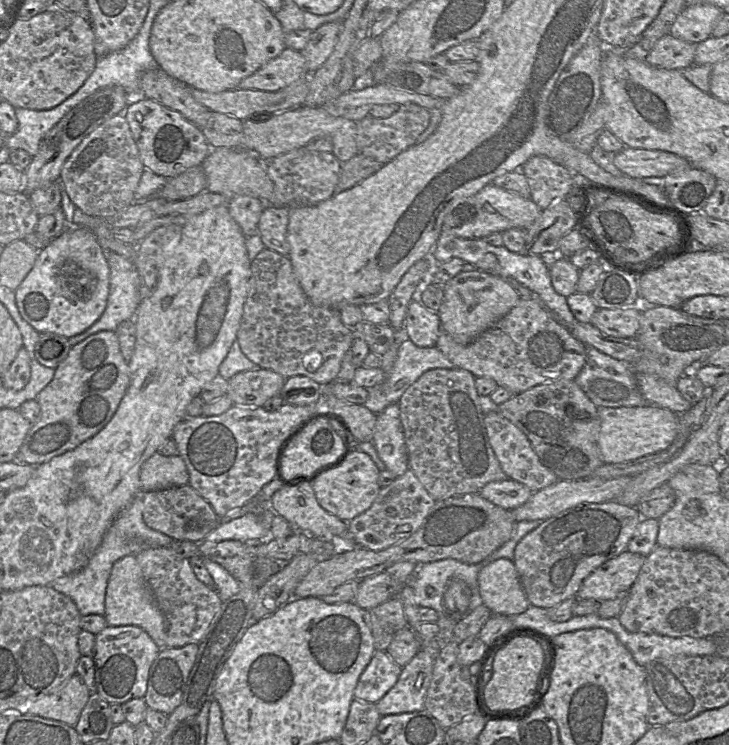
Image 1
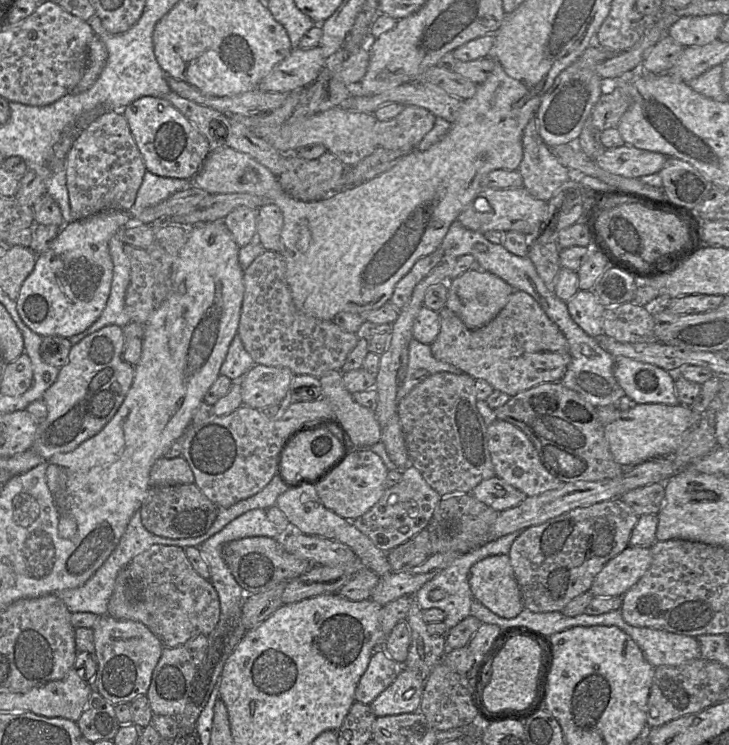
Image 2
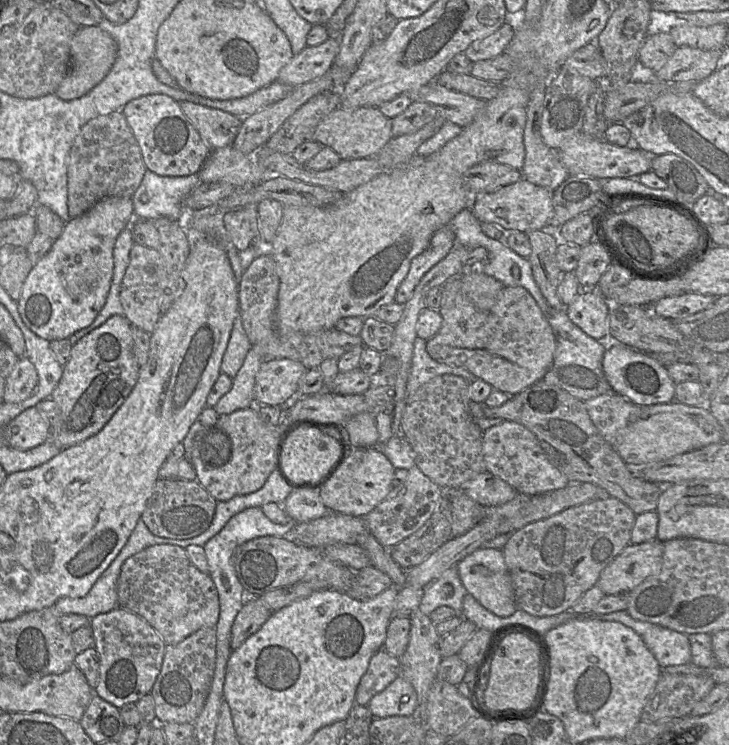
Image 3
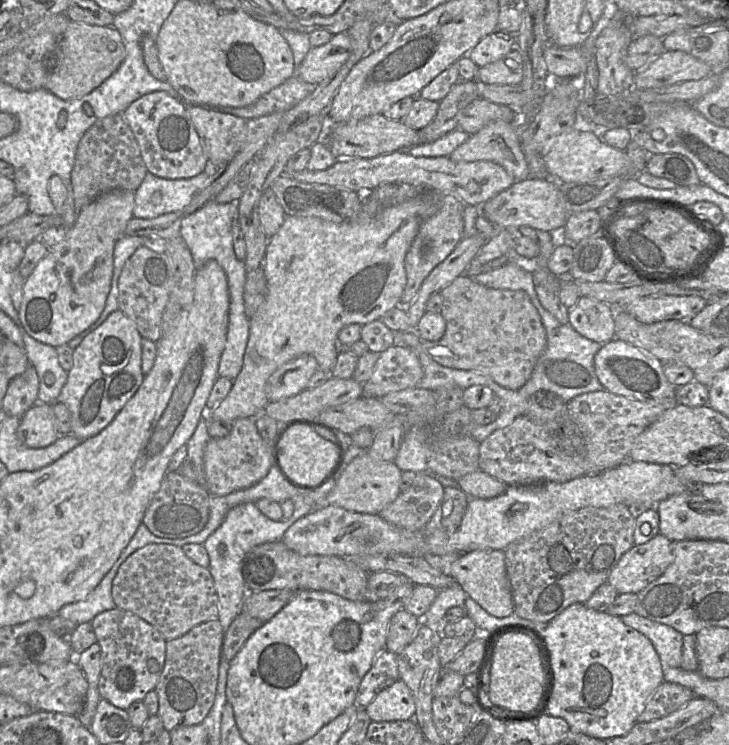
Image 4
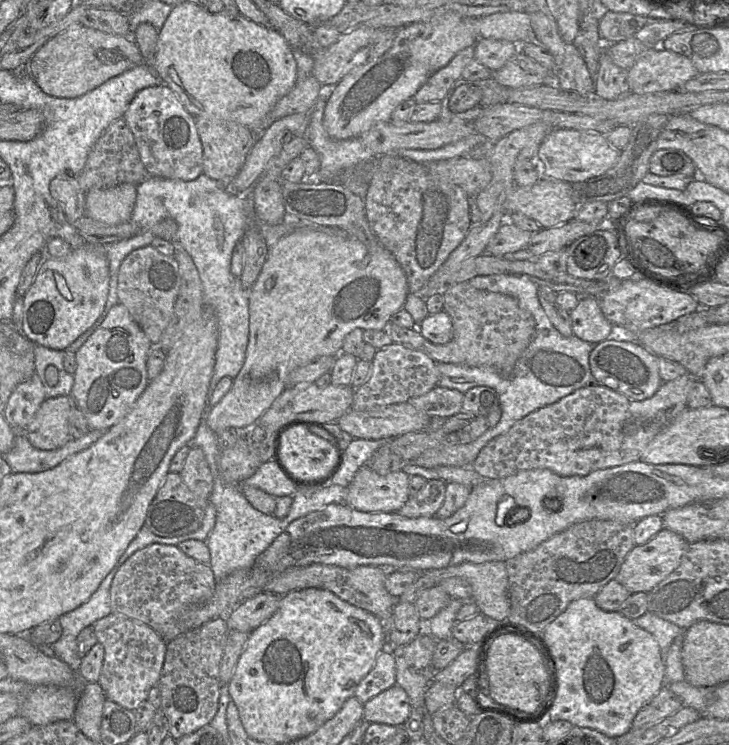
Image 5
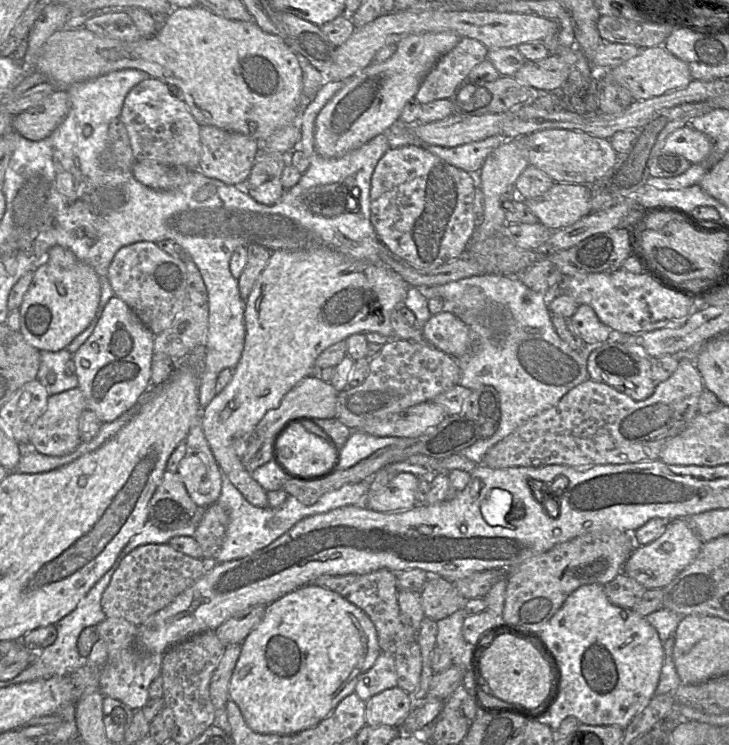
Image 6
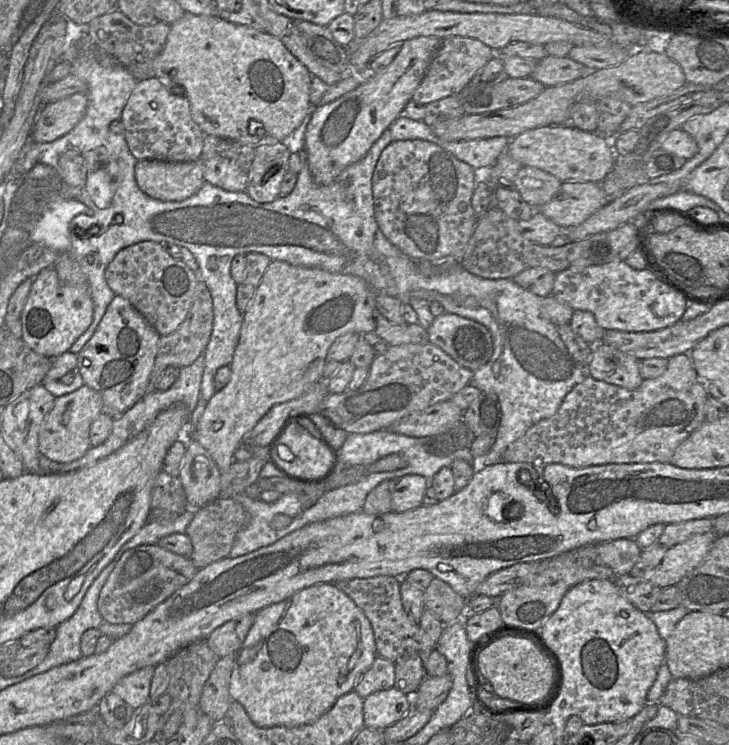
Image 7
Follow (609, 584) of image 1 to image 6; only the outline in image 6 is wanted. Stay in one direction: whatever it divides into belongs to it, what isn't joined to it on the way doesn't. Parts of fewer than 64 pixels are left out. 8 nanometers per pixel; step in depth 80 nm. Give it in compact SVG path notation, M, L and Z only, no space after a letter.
M687 519L668 521L663 532L654 541L633 549L622 572L646 589L662 589L696 558L702 545L702 540Z

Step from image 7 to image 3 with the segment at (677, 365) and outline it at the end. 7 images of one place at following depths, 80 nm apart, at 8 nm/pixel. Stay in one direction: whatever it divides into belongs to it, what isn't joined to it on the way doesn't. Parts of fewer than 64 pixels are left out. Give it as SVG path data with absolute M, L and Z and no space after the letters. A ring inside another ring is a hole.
M616 393L586 400L585 407L594 426L613 448L618 434L640 416L642 409ZM504 420L487 429L482 438L486 471L500 477L523 495L538 495L565 487L569 480L544 454L535 435L523 425Z

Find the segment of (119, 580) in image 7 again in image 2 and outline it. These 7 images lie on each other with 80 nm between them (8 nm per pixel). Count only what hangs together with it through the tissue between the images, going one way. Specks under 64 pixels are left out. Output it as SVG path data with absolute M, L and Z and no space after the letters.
M155 544L134 557L127 568L132 593L144 604L149 614L159 626L160 640L164 647L178 647L197 635L208 636L215 629L220 618L218 593L210 580L202 578L194 570L182 548Z

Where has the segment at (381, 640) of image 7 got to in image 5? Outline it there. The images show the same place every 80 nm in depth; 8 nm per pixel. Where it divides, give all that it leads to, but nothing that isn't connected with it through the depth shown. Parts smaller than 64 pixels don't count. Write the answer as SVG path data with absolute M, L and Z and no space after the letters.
M311 564L288 568L274 576L262 590L283 596L295 590L320 588L329 590L340 599L375 615L381 622L386 638L391 630L396 599L385 588L387 569L376 566L342 568L334 565Z

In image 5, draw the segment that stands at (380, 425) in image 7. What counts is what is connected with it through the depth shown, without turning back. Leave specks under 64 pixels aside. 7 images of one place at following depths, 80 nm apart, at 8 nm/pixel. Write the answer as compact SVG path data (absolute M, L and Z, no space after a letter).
M391 343L376 351L371 361L371 373L361 386L354 389L351 410L365 411L378 406L407 402L437 386L439 371L436 362L419 350L400 343Z

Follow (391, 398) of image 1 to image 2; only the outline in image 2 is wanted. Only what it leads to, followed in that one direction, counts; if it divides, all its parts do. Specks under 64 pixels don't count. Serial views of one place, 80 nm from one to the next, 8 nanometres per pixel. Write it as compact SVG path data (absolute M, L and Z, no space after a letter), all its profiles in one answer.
M412 338L409 343L406 376L397 392L398 401L424 379L438 372L449 372L458 375L463 373L456 366L437 360L432 355L429 344L421 343Z

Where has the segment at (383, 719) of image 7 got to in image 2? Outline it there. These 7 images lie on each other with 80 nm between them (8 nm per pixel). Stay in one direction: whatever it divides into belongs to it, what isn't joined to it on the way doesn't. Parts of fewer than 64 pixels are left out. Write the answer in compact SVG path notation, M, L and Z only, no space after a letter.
M404 669L369 705L377 717L419 712L425 682L419 673Z

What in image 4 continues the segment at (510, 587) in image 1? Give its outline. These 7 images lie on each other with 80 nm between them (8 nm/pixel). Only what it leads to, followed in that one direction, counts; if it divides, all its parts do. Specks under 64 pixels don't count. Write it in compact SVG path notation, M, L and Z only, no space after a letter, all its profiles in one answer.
M477 549L460 556L448 565L444 574L453 577L469 597L489 614L503 618L514 612L514 603L505 565L503 550Z

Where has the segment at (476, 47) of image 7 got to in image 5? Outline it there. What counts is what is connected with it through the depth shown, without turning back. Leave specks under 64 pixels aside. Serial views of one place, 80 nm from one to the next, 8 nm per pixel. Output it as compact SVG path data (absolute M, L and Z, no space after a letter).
M475 45L459 51L444 67L433 73L419 88L415 98L416 104L442 101L452 85L461 78L463 70L475 59Z

